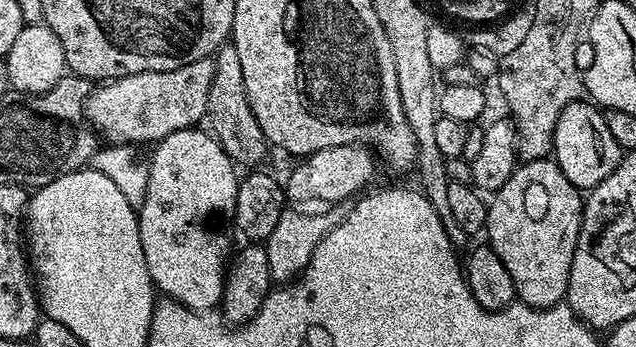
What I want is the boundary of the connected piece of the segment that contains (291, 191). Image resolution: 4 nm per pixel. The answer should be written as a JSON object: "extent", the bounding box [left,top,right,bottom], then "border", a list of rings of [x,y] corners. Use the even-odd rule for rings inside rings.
{"extent":[287,143,375,205],"border":[[[352,143],[331,149],[319,149],[315,153],[304,156],[298,163],[301,164],[289,175],[289,183],[287,179],[288,198],[314,199],[315,202],[321,203],[317,205],[332,205],[352,200],[368,188],[365,186],[373,179],[375,155],[370,148]]]}

